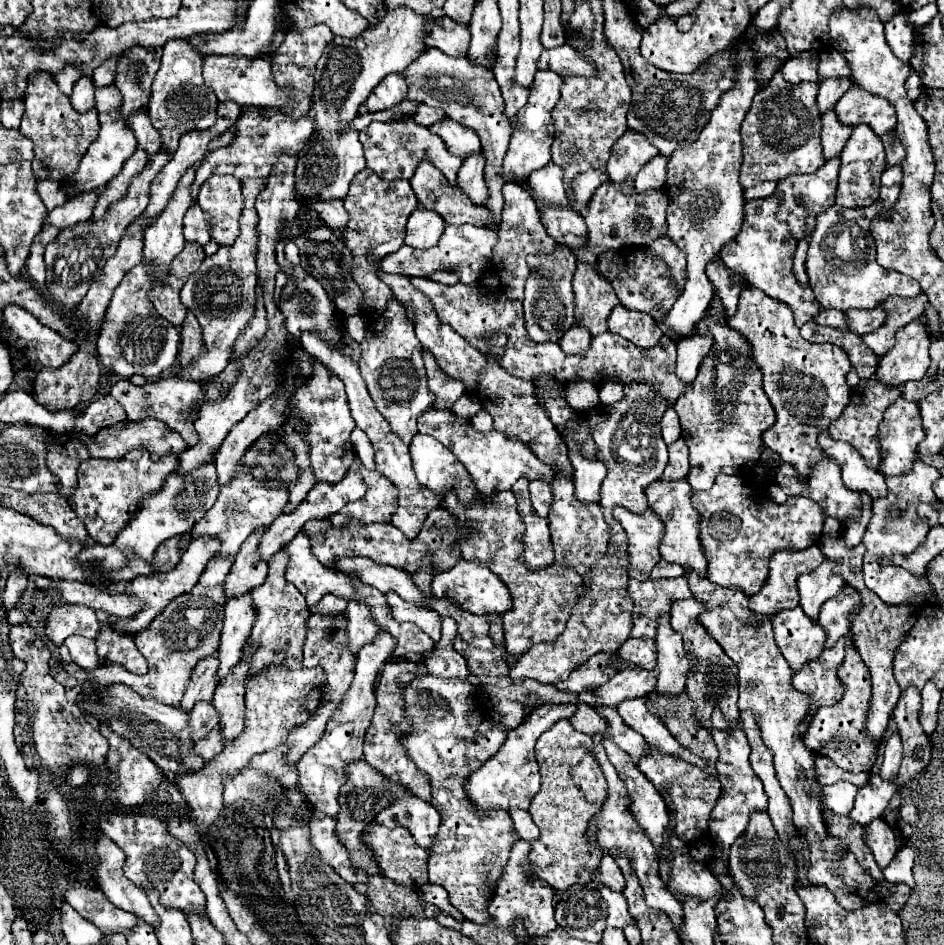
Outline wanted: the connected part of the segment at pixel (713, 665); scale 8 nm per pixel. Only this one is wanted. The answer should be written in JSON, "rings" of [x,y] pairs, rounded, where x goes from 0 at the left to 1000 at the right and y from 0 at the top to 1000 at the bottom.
{"rings":[[[716,635],[710,646],[710,660],[712,665],[722,673],[725,677],[725,688],[729,690],[729,698],[733,703],[729,711],[729,724],[727,724],[727,734],[729,739],[737,745],[737,762],[754,772],[754,753],[756,749],[765,751],[765,758],[771,766],[782,764],[782,707],[780,703],[769,694],[769,690],[763,686],[763,681],[750,673],[750,667],[742,660],[739,652],[746,648],[746,639],[739,635]]]}

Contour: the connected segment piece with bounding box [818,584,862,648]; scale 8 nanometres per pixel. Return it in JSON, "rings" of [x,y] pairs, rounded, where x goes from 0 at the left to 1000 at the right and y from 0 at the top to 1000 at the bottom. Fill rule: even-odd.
{"rings":[[[896,618],[881,635],[875,635],[869,646],[869,660],[877,669],[875,686],[883,684],[888,675],[896,673],[903,665],[903,652],[913,643],[913,629]]]}

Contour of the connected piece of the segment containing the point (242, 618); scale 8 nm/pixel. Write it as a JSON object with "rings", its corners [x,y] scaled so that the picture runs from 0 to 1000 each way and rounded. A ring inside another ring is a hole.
{"rings":[[[265,629],[242,635],[237,648],[239,648],[239,654],[237,654],[237,665],[235,665],[233,684],[231,684],[233,705],[229,711],[229,724],[237,722],[242,711],[246,711],[246,707],[254,701],[256,684],[263,675],[263,669],[267,667],[267,658],[271,656]]]}

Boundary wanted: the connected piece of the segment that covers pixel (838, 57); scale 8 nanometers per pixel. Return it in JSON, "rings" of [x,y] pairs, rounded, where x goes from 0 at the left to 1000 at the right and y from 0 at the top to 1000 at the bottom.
{"rings":[[[877,53],[869,59],[869,85],[873,83],[883,83],[883,80],[892,80],[898,78],[900,80],[900,72],[894,63],[892,57],[888,57],[886,53]]]}

